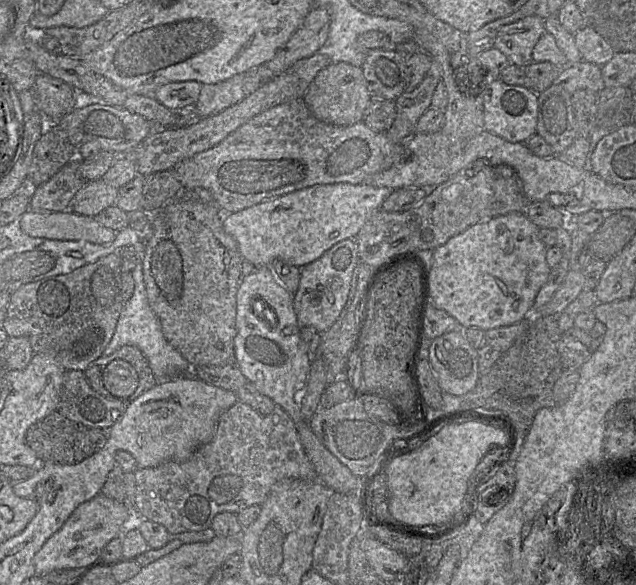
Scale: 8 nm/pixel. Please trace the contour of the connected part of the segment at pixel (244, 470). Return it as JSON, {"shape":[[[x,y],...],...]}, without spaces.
{"shape":[[[238,401],[221,415],[212,441],[199,447],[188,460],[137,468],[134,473],[133,509],[141,519],[161,524],[171,535],[205,530],[210,528],[216,514],[237,514],[246,507],[261,505],[272,486],[281,479],[318,481],[299,440],[296,426],[288,414],[280,406],[275,406],[270,414],[263,415]]]}

